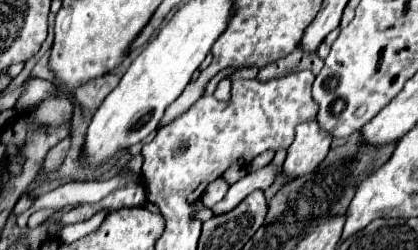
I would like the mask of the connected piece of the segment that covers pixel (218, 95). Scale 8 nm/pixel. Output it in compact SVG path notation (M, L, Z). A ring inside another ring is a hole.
M221 79L215 89L215 99L229 101L231 99L231 79Z

